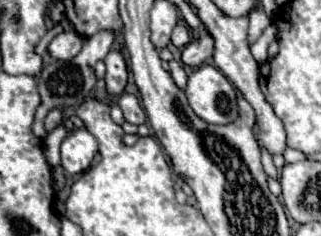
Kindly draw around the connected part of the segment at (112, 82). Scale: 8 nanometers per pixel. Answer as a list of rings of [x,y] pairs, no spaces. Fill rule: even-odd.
[[[109,51],[105,57],[107,73],[105,73],[105,87],[107,93],[113,97],[119,97],[127,83],[127,65],[119,51]]]

